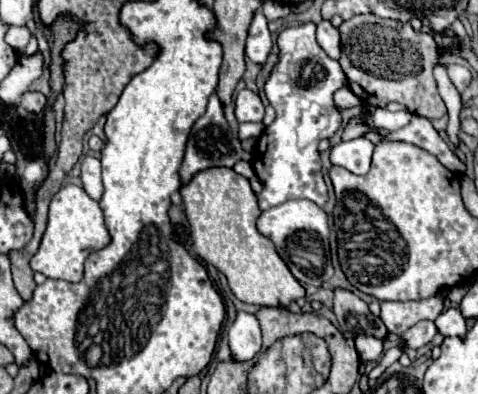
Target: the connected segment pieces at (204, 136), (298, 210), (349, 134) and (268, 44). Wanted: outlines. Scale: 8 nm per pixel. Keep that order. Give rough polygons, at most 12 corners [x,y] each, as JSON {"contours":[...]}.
{"contours":[[[212,94],[192,126],[182,182],[210,166],[248,158]],[[288,200],[256,222],[300,284],[332,274],[326,212]],[[350,120],[342,140],[354,140],[368,128],[360,120]],[[258,10],[248,28],[246,56],[264,64],[272,48],[268,20]]]}

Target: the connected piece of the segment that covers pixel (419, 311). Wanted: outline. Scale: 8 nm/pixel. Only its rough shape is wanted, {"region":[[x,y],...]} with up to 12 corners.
{"region":[[442,298],[382,302],[388,332],[404,334],[420,320],[436,320]]}

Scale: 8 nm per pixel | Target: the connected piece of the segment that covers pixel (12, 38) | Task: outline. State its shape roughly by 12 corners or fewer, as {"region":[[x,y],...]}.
{"region":[[12,26],[6,42],[22,52],[30,40],[28,26]]}

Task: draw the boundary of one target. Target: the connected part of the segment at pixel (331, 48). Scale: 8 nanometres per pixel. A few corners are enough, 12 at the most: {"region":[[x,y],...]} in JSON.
{"region":[[330,20],[318,24],[316,38],[332,58],[340,56],[340,34]]}

